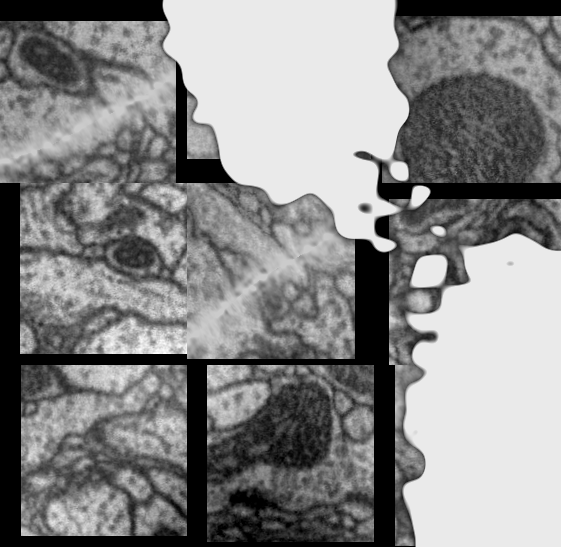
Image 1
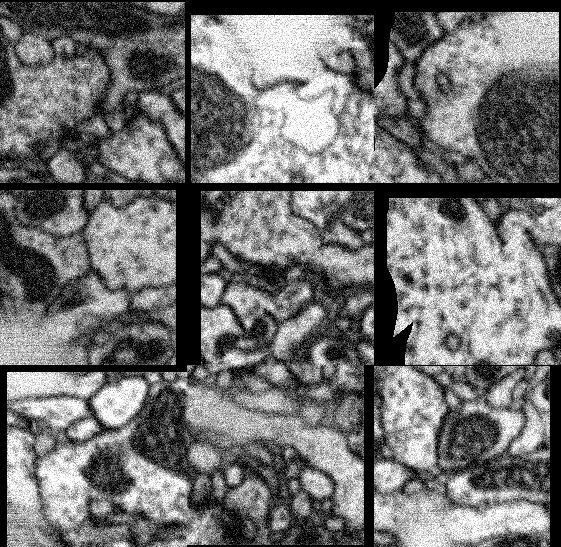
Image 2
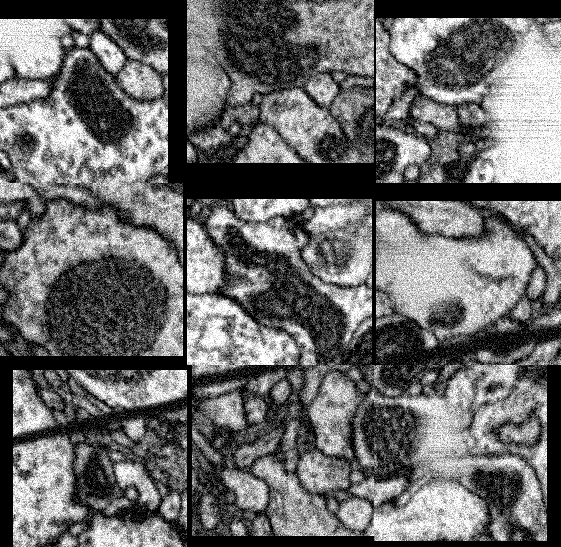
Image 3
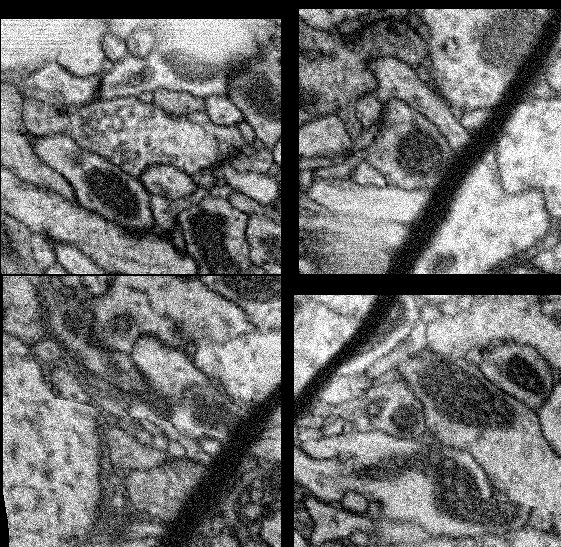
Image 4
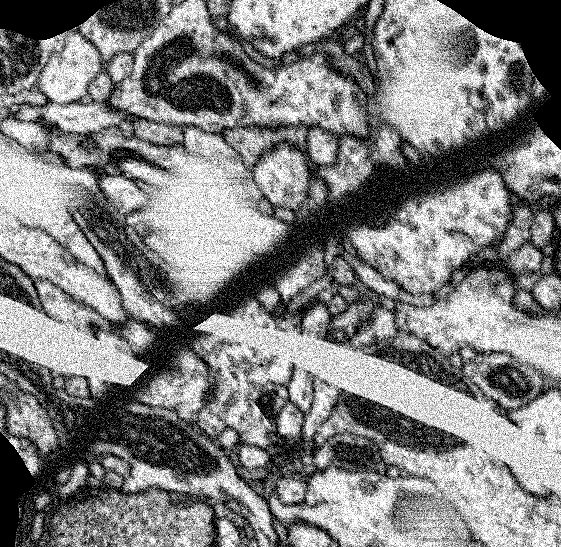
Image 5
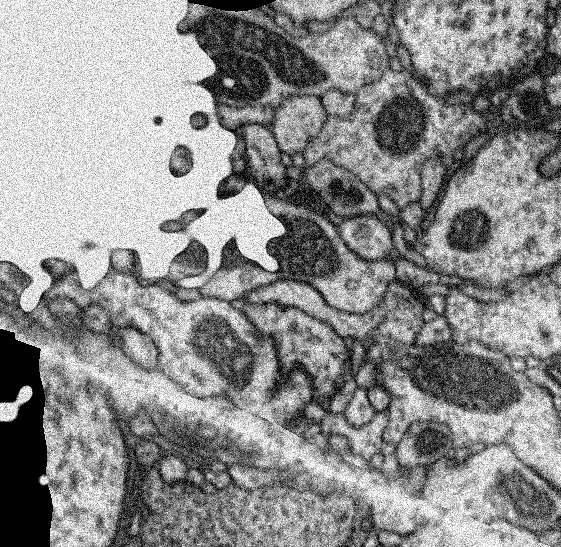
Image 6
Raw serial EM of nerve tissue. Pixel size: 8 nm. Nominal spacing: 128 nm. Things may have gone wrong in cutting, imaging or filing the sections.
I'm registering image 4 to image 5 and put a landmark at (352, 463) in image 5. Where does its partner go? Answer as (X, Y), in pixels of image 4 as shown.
(381, 435)

